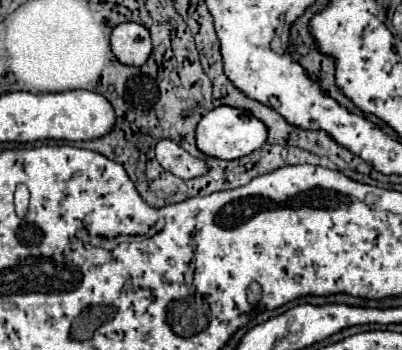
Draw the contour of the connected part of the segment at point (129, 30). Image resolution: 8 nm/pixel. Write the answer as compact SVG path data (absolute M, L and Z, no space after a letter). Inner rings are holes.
M122 23L112 31L112 51L120 63L140 67L152 53L150 33L140 23Z

